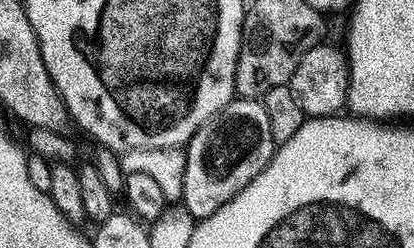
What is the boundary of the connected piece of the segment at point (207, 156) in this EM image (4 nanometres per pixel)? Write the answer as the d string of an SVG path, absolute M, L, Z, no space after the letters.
M231 99L220 113L216 113L199 131L194 132L189 143L184 147L186 168L183 173L183 193L180 203L188 209L195 221L207 219L220 205L224 205L236 193L240 193L251 181L270 164L274 156L276 144L272 137L272 129L268 129L268 113L258 99Z

